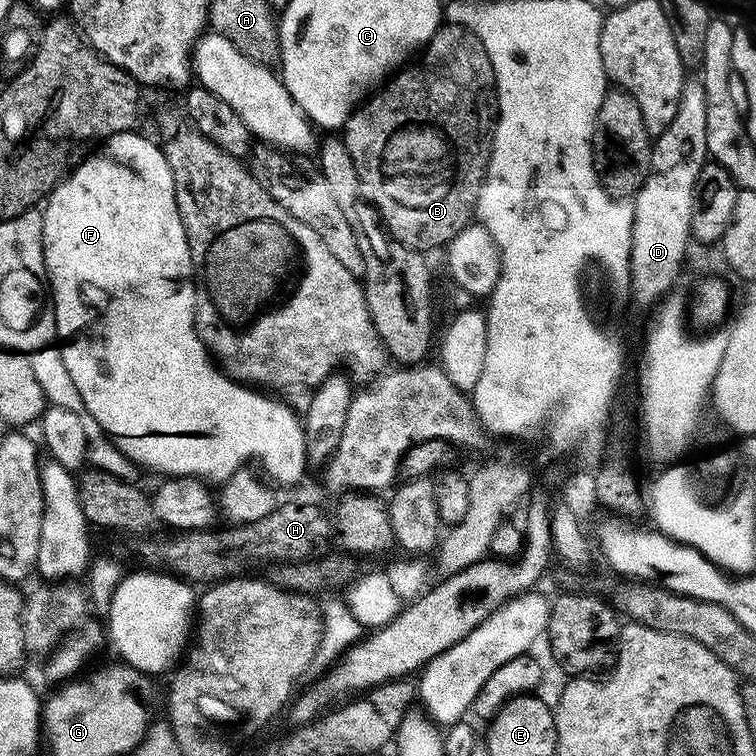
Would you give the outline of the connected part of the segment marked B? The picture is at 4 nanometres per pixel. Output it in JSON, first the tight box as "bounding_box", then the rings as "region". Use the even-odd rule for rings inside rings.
{"bounding_box":[342,23,497,254],"region":[[[441,23],[439,30],[433,34],[431,42],[427,44],[426,51],[419,57],[419,60],[420,64],[414,65],[413,68],[405,67],[403,70],[397,71],[379,89],[381,92],[377,96],[370,97],[371,95],[369,95],[357,107],[343,126],[342,139],[350,158],[354,158],[354,166],[358,170],[363,199],[376,207],[391,239],[403,247],[415,248],[417,252],[428,254],[431,253],[431,248],[443,249],[463,228],[467,228],[477,219],[478,194],[480,187],[484,185],[484,176],[488,173],[488,163],[492,157],[494,109],[497,107],[496,75],[494,74],[494,66],[490,62],[490,54],[486,54],[486,46],[482,46],[482,42],[469,28],[464,28],[460,24]]]}

